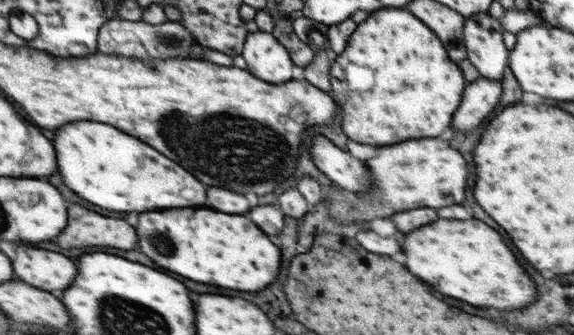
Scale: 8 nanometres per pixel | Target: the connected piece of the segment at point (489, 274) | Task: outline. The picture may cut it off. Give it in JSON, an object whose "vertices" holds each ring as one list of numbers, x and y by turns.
{"vertices":[[437,218,431,224,419,226,415,230,411,230,409,234,403,236,401,242,401,252,405,256,405,268,407,272,411,272,413,276,419,276,421,280,425,278,425,282,435,288,437,292,441,292,443,296,451,296,457,300,463,300,471,306,493,306,493,308,505,308,505,310,513,310,513,308,523,308,527,306,527,302,531,302,531,298,535,296,535,288,531,284,529,278,525,278,523,268,517,264,515,256,507,254,507,246,503,244,501,236,485,226,483,222,469,218,469,220,443,220]]}

